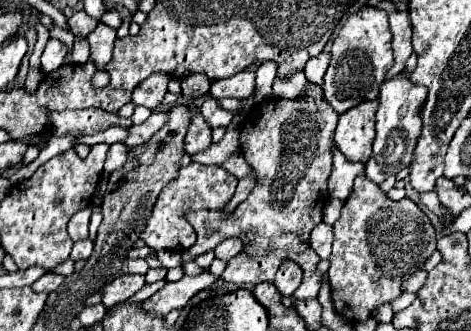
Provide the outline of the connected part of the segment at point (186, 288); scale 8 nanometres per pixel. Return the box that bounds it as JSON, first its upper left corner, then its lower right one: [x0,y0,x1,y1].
[144,271,218,315]

